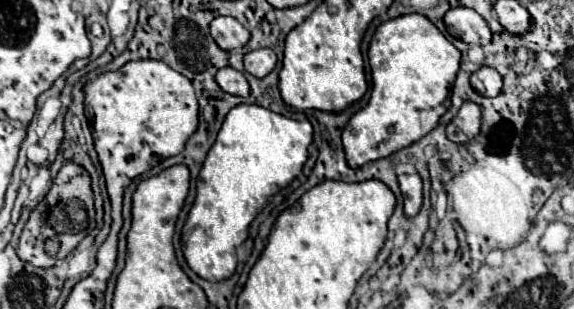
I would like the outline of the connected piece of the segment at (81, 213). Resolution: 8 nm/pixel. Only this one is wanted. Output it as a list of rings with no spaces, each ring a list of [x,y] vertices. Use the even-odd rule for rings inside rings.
[[[65,162],[59,170],[59,174],[53,180],[51,190],[47,196],[37,204],[37,208],[31,212],[17,244],[17,256],[23,262],[29,262],[33,266],[49,268],[57,260],[63,260],[83,238],[95,228],[95,208],[93,208],[93,192],[91,192],[91,178],[87,170],[75,162]],[[73,232],[73,234],[69,234]],[[59,236],[61,248],[57,256],[51,256],[45,250],[45,240]]]

